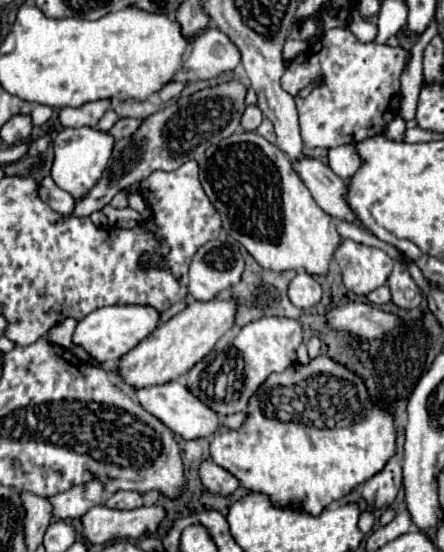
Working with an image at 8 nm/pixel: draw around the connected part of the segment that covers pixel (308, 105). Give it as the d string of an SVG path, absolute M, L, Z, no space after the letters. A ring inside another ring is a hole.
M343 27L327 31L317 43L309 45L305 53L291 59L281 77L281 87L297 101L305 147L331 149L381 135L385 125L399 113L399 75L405 69L407 57L409 53L403 47L359 43L355 35ZM317 75L323 75L325 83L305 99L297 97Z

